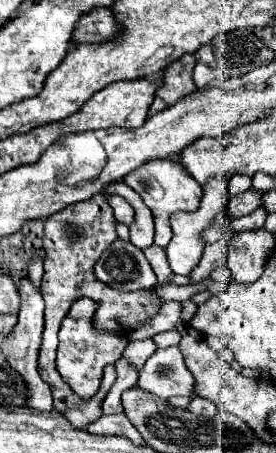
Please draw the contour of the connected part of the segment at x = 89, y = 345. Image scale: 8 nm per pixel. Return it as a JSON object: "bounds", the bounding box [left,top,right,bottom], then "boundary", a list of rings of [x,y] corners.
{"bounds":[57,299,127,399],"boundary":[[[77,299],[61,323],[59,347],[57,347],[57,371],[63,381],[79,395],[81,399],[91,399],[101,385],[101,373],[107,365],[115,363],[123,349],[127,347],[127,337],[115,333],[101,333],[93,325],[93,315],[99,303],[93,299]]]}

